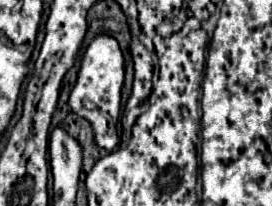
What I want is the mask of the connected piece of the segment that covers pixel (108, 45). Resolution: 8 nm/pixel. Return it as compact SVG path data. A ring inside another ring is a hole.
M97 36L85 50L81 60L81 70L77 74L77 84L71 90L69 106L75 114L89 120L95 132L95 142L99 148L113 150L119 144L117 120L121 112L121 88L123 88L123 54L115 38Z

